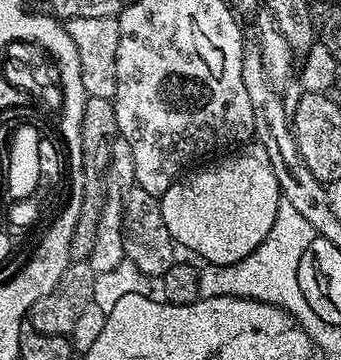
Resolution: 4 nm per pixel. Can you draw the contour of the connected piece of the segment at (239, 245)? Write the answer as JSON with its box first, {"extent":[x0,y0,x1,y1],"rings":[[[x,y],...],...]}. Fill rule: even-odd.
{"extent":[160,146,280,264],"rings":[[[261,146],[238,150],[235,156],[226,156],[215,162],[211,168],[198,168],[179,175],[174,184],[160,198],[164,226],[179,249],[187,248],[200,259],[211,264],[235,264],[248,256],[268,236],[268,230],[275,221],[280,203],[280,193],[276,182],[276,170],[268,158],[268,150]]]}

